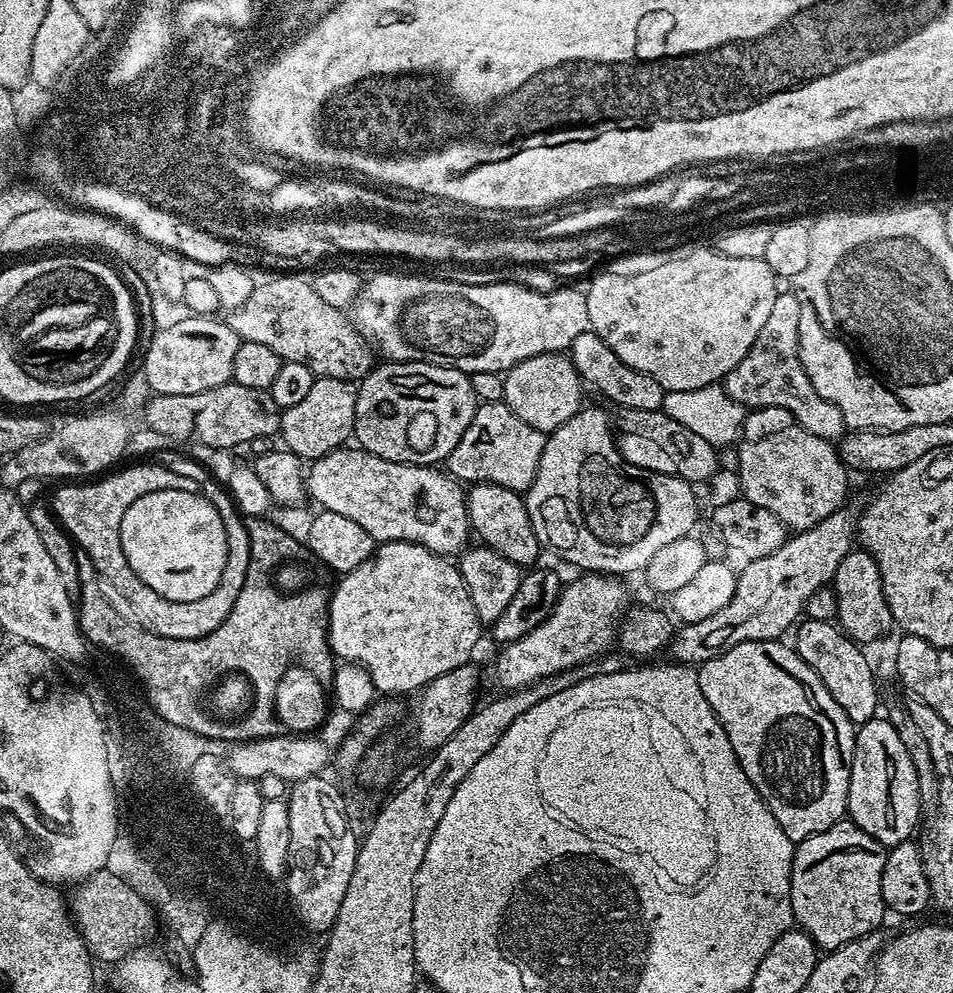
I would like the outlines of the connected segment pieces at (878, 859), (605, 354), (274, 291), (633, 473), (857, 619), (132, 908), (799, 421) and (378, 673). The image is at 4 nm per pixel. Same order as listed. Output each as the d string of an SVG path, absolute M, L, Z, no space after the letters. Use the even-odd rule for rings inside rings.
M848 818L795 845L790 882L792 914L795 923L808 933L817 949L833 952L838 946L881 927L886 915L882 872L887 856L885 845L870 838L866 830Z
M586 330L574 338L574 342L566 349L574 370L580 376L585 385L597 388L608 400L616 403L617 409L629 408L630 410L654 410L661 411L664 406L665 390L661 384L654 382L650 374L642 374L642 370L634 370L634 366L626 366L598 333Z
M280 274L269 277L272 279L266 282L259 281L246 302L225 315L225 323L243 341L262 342L274 350L281 361L310 366L315 376L361 381L374 367L369 341L341 309L322 302L311 283L300 277L298 274Z
M581 407L579 412L575 412L570 419L562 422L562 426L558 426L552 432L547 433L544 449L542 450L542 458L538 462L538 470L534 482L528 488L524 496L524 505L530 514L530 522L534 526L534 534L538 538L541 549L553 552L556 556L561 556L568 564L580 568L585 573L603 573L603 574L621 574L620 572L636 572L639 573L648 563L650 558L654 558L654 553L662 550L662 546L674 542L674 538L682 538L689 535L693 531L692 528L696 524L696 496L693 485L687 480L678 478L677 476L667 476L666 474L658 474L651 472L645 468L635 468L632 464L625 464L620 459L620 450L616 447L614 439L614 428L610 423L610 416L607 416L600 408Z
M853 550L838 562L838 570L832 575L830 587L836 591L838 598L838 614L836 620L845 634L861 646L869 646L880 640L894 625L890 606L886 602L886 594L882 590L882 578L878 570L878 562L863 550Z
M115 871L96 872L73 888L76 889L72 892L72 900L70 896L72 919L77 932L97 961L115 961L121 955L120 944L144 944L155 934L158 916L153 905Z
M795 291L777 294L762 330L758 330L758 338L754 338L754 346L750 346L748 353L728 372L722 386L726 394L743 404L745 409L781 408L796 419L793 421L799 427L810 430L810 434L818 434L818 438L836 442L846 431L842 410L826 402L826 398L814 390L802 366L798 346L798 318L801 314L802 306Z
M389 540L379 545L373 559L341 580L344 581L330 596L328 642L341 661L361 664L369 672L377 693L415 693L434 678L473 659L472 651L480 640L482 625L474 610L474 602L470 602L459 567L451 559L420 544Z

